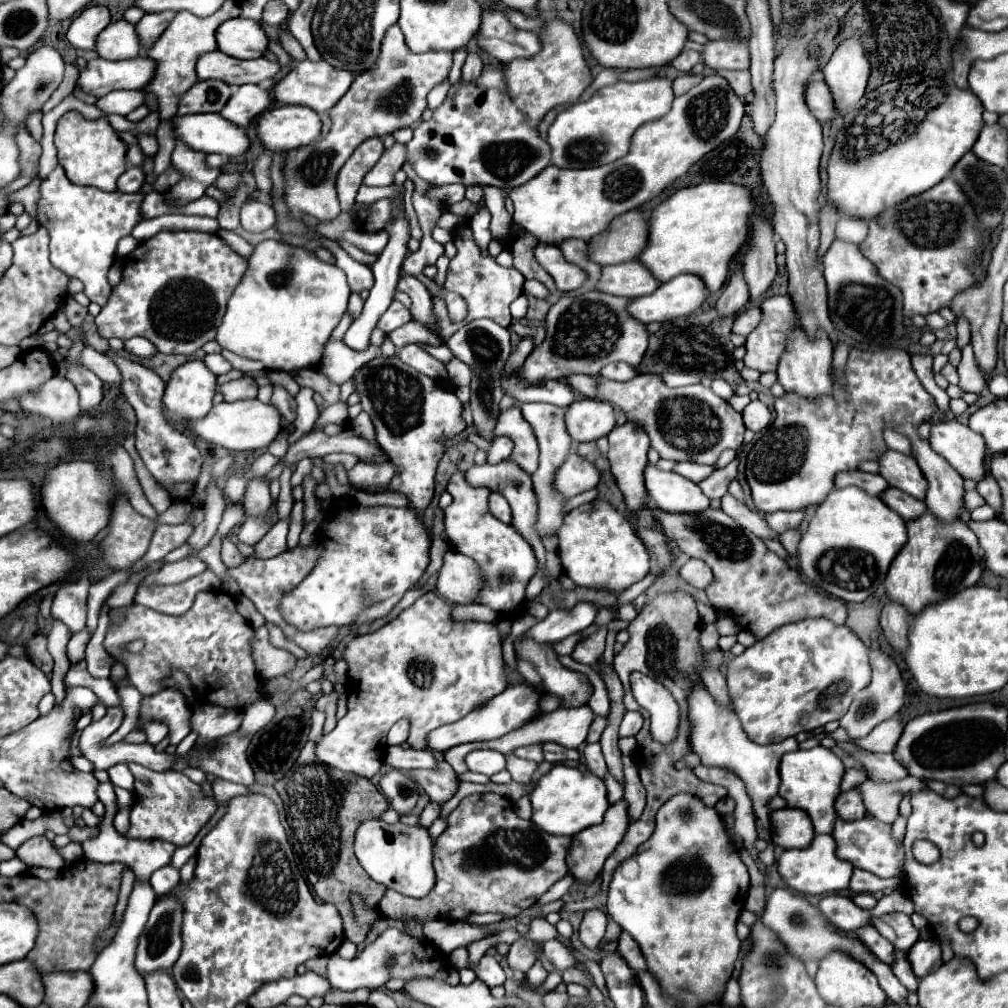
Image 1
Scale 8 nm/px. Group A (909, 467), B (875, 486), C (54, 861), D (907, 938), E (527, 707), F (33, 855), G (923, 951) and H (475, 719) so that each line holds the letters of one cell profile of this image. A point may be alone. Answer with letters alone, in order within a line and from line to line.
A
B
C F
D
E H
G

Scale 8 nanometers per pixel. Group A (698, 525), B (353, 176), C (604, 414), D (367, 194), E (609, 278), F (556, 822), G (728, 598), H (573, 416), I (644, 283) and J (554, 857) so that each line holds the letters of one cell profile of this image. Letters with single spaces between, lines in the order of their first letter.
A G
B
C H
D
E I
F
J

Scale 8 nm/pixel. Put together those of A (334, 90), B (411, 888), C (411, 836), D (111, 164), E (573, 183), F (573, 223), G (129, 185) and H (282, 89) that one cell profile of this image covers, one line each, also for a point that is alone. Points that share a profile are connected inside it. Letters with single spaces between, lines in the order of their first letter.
A H
B C
D
E F
G

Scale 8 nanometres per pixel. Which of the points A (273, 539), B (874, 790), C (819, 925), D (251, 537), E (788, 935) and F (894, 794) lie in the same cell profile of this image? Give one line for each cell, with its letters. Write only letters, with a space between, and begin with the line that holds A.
A
B F
C E
D

